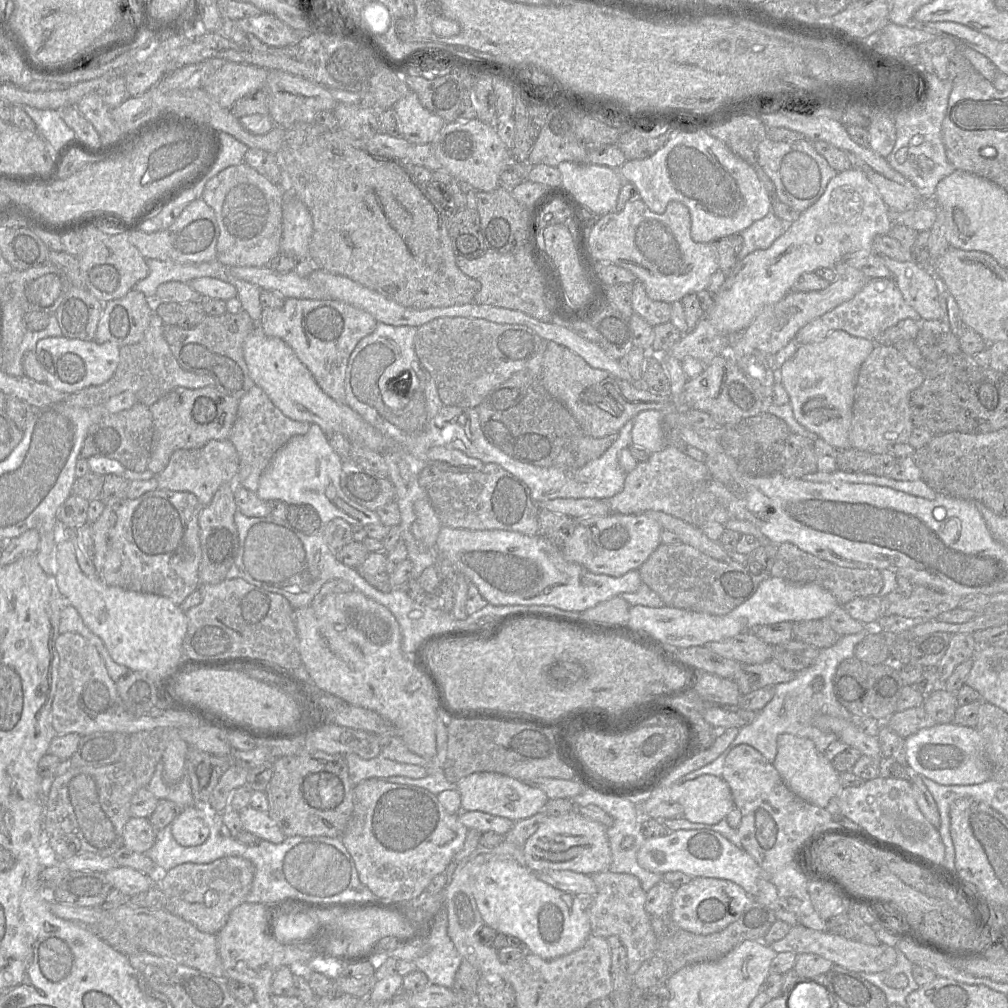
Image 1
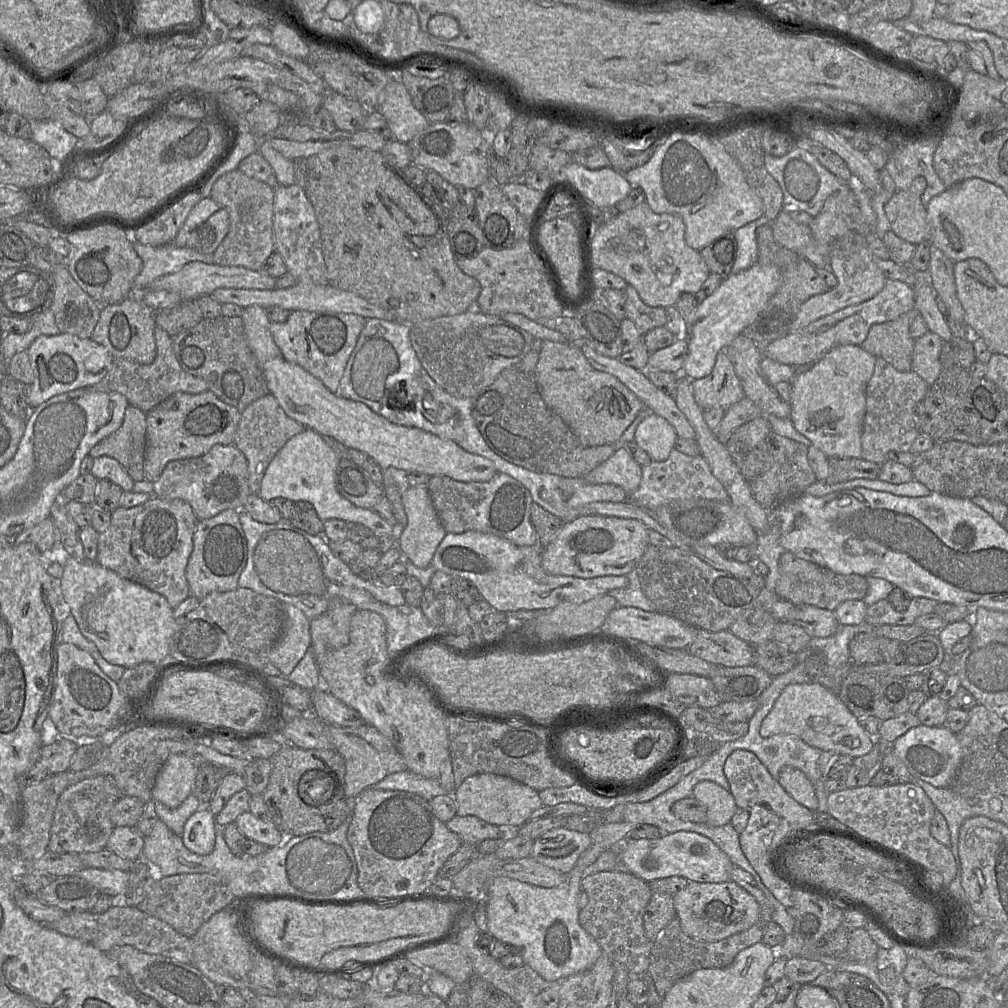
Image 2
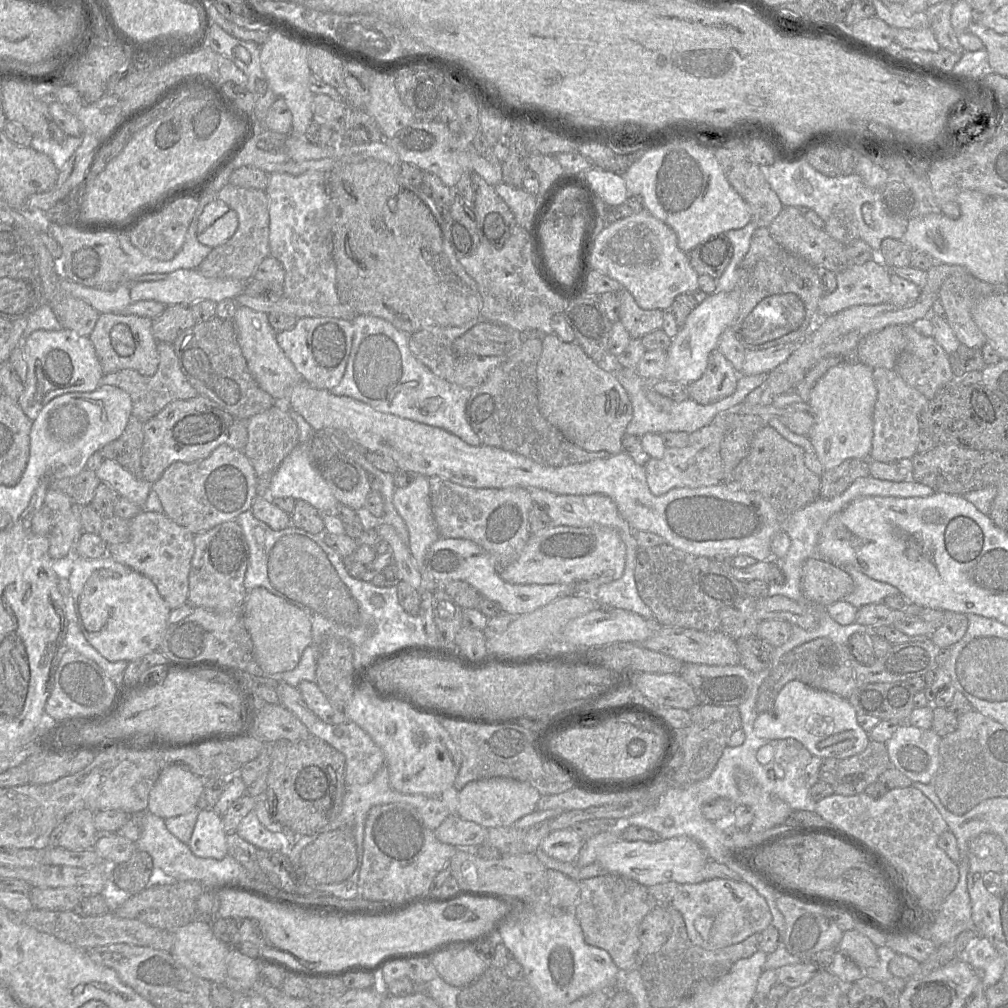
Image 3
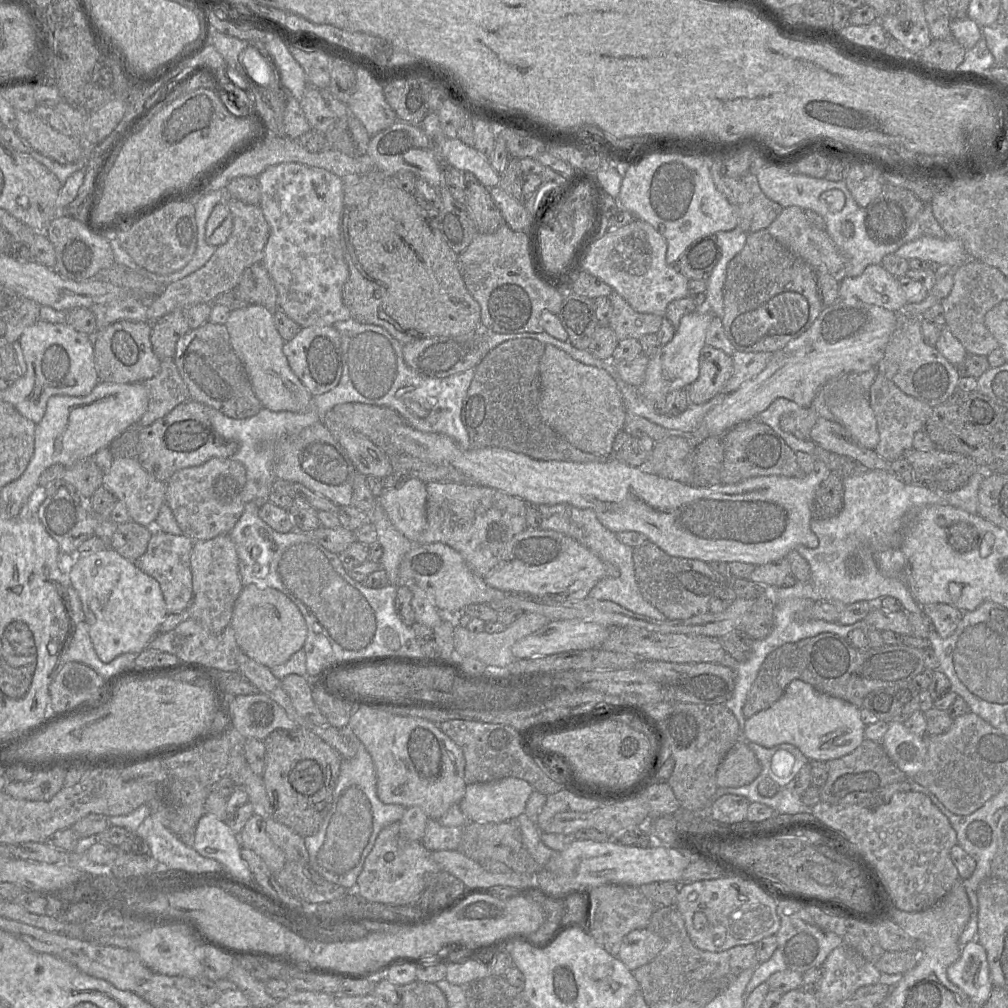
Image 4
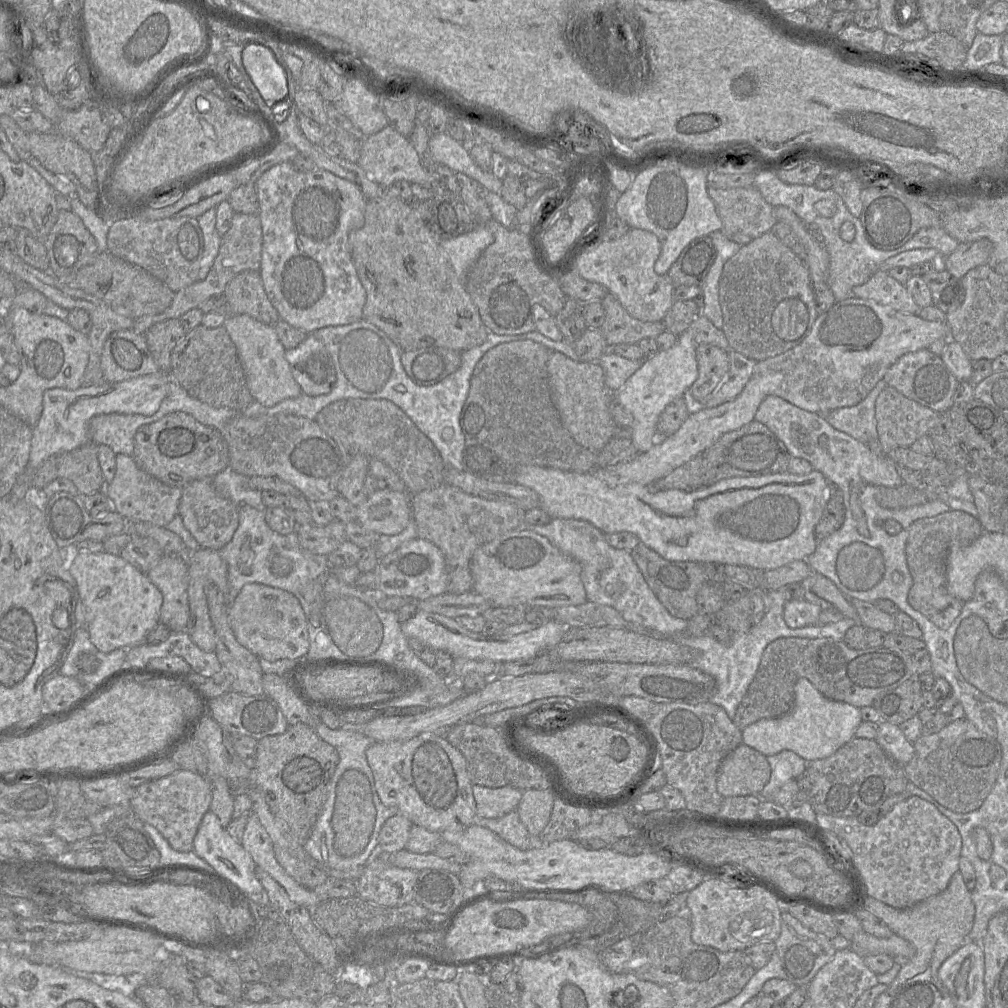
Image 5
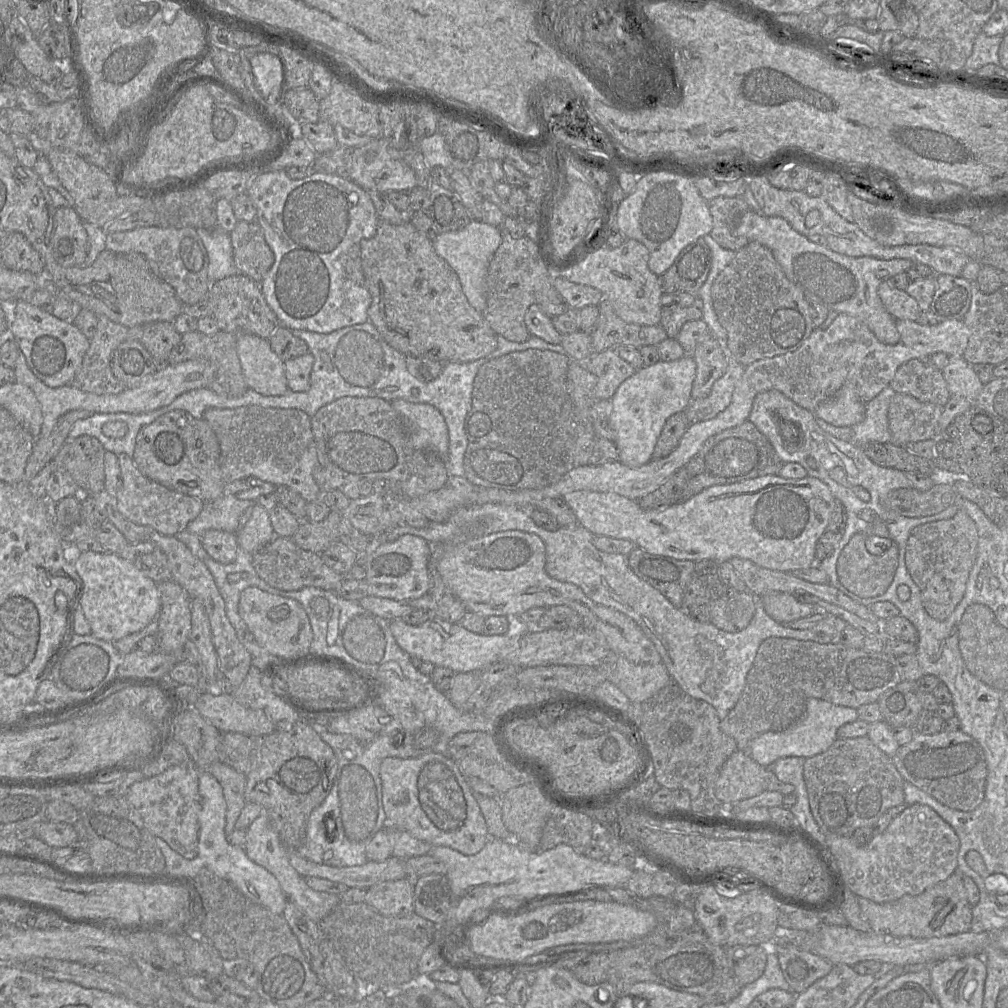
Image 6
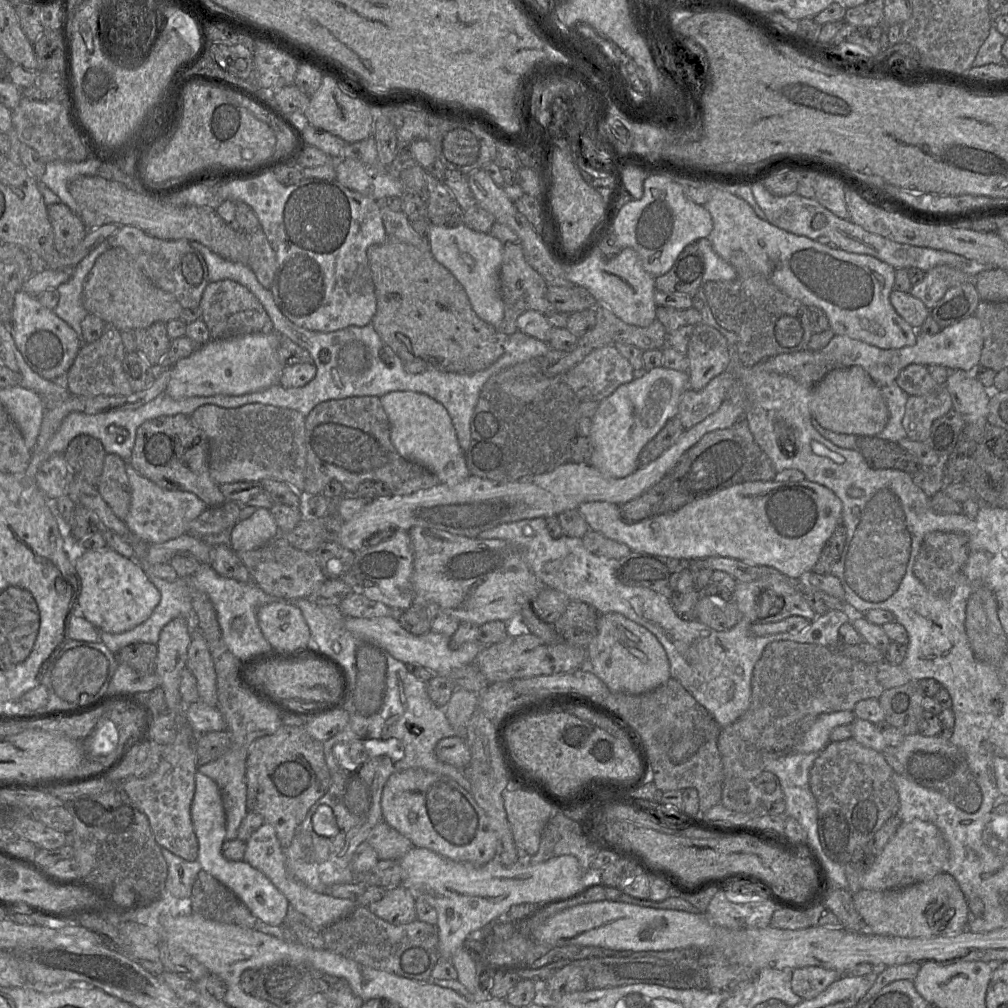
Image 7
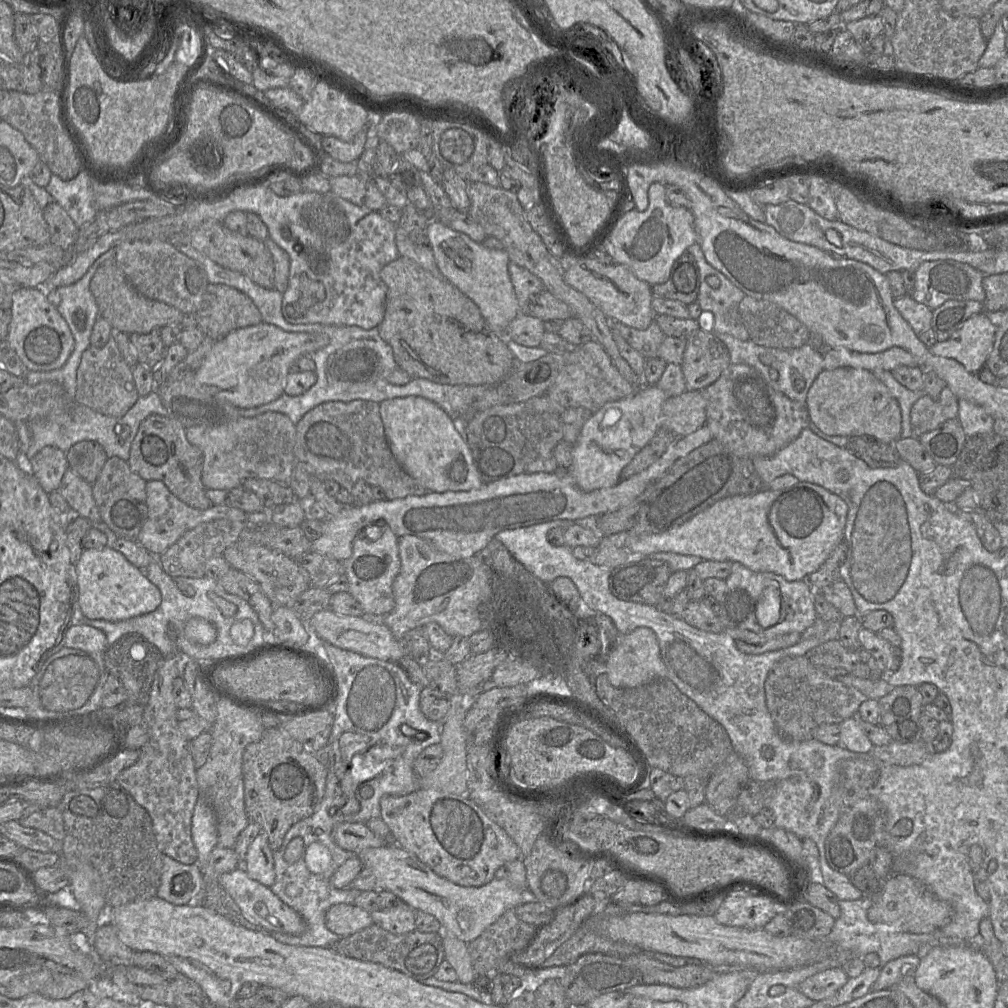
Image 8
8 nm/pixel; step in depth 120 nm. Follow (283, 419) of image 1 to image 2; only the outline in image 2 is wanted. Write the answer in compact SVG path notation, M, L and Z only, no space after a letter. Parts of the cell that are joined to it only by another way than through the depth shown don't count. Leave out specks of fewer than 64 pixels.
M271 393L255 400L241 411L234 445L246 457L248 485L251 493L258 494L264 473L277 452L290 438L299 434L305 428L284 412Z

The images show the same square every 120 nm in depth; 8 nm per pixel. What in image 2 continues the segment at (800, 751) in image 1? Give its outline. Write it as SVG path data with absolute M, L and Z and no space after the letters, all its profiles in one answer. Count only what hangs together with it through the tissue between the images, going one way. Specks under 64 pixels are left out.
M783 766L778 782L798 803L811 811L817 811L818 800L808 777L799 769Z

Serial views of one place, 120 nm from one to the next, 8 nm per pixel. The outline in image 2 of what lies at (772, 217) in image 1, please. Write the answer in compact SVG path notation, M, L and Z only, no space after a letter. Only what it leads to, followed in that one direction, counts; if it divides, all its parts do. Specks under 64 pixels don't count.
M763 215L733 233L738 245L738 254L730 275L738 274L758 263L756 229L770 223L771 222Z

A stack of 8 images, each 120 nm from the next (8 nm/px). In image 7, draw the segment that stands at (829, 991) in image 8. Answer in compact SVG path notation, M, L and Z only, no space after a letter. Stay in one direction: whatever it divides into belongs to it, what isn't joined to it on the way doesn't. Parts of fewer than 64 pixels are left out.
M817 966L796 968L792 972L791 989L803 1000L815 998L841 974L835 970Z

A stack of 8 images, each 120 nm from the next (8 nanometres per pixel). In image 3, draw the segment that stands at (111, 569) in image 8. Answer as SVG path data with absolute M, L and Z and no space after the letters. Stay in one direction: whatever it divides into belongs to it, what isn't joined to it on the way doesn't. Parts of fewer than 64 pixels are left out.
M105 555L94 559L77 557L68 581L81 632L105 659L111 662L131 662L159 649L169 625L168 617L171 610L149 578Z

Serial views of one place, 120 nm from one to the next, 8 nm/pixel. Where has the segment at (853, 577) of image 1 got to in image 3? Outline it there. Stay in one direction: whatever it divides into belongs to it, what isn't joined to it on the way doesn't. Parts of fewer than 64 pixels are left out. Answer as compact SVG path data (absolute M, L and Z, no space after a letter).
M808 558L802 567L801 589L804 599L826 608L849 595L854 582L849 574L829 561Z

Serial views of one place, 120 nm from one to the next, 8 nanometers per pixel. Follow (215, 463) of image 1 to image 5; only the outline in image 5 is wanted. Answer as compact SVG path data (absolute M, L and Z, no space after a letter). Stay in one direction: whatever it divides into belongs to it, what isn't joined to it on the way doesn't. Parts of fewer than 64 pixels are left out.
M213 478L199 479L182 488L178 515L200 547L219 551L232 539L238 527L239 506L221 497L215 491Z

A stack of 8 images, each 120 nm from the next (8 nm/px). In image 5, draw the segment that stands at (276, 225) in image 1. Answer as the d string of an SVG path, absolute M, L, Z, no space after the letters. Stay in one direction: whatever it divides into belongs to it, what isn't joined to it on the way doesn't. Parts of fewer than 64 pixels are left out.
M234 212L230 229L222 236L217 257L205 279L175 292L170 306L160 314L146 315L134 320L132 330L138 334L145 332L155 323L170 318L179 319L184 313L199 306L210 297L223 294L227 284L239 273L245 270L259 270L262 259L262 225L258 214L243 214Z

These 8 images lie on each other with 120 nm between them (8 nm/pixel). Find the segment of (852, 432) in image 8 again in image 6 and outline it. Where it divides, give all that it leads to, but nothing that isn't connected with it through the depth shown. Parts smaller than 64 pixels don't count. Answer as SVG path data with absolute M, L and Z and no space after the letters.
M844 384L838 392L821 403L813 412L825 422L837 427L852 427L865 417L865 404L857 394L855 386Z

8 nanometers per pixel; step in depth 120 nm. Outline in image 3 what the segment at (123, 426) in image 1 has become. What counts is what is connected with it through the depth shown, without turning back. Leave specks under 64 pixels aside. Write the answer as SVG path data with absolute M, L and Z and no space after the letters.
M131 415L121 436L102 446L99 454L104 459L119 463L136 477L142 477L142 447L144 442L144 423Z

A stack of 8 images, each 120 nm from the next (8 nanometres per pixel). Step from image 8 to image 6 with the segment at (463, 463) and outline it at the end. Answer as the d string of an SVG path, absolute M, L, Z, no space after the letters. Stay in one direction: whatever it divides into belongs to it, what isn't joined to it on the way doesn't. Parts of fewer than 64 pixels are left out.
M403 399L391 401L408 430L410 444L418 450L428 450L442 461L449 449L448 428L443 415L430 404L411 403Z

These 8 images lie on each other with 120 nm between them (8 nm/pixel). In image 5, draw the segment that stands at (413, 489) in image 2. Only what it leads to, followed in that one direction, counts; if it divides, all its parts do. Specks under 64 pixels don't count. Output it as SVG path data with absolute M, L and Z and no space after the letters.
M390 489L377 490L357 507L357 521L377 535L396 535L412 518L411 495Z

